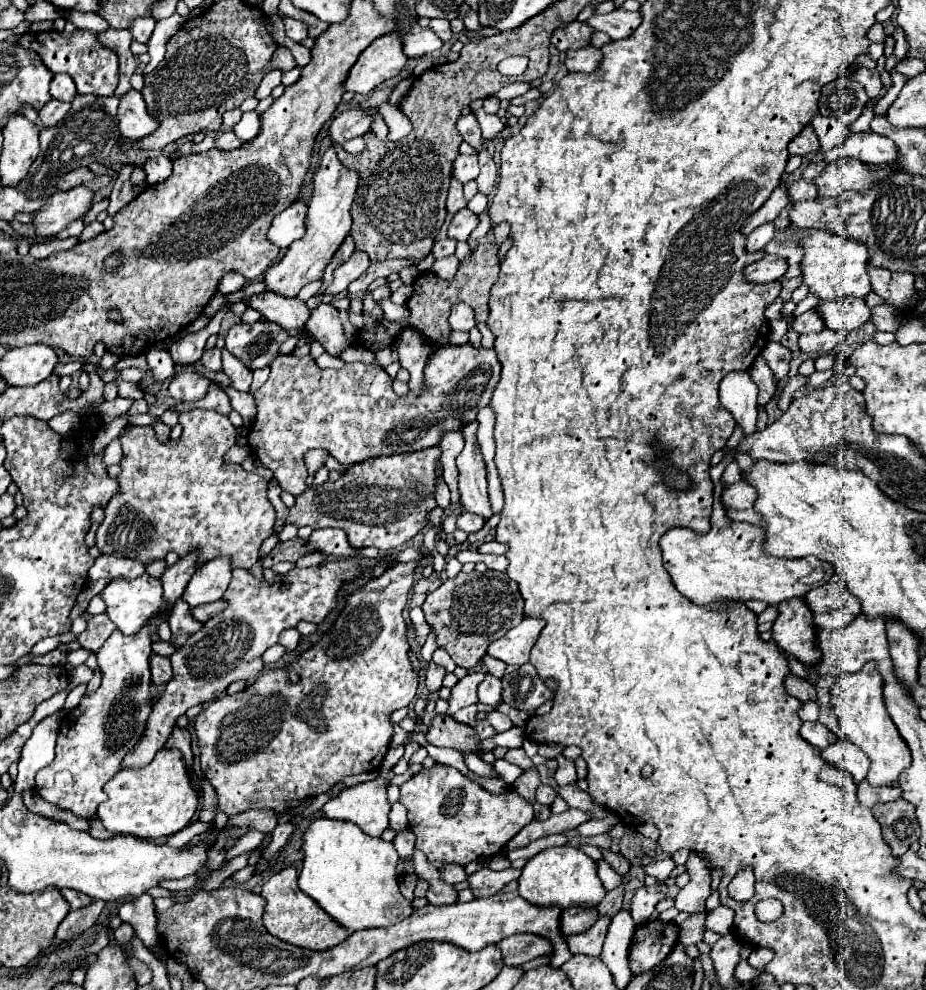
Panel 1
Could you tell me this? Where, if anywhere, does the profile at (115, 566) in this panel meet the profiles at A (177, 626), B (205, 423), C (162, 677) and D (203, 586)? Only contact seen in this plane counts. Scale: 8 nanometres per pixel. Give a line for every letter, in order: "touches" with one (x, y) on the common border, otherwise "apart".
A: apart
B: touches (126, 557)
C: apart
D: apart

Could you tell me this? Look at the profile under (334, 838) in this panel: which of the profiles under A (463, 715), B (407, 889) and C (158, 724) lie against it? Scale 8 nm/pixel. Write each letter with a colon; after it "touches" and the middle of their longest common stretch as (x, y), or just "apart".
A: apart
B: touches (401, 893)
C: apart

